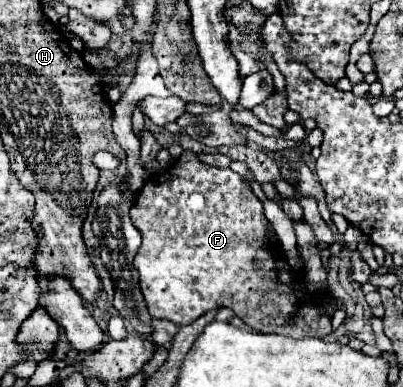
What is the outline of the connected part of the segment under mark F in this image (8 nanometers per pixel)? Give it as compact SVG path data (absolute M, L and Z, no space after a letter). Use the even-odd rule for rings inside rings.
M183 152L169 170L145 182L145 186L137 192L131 216L135 228L143 236L143 244L135 256L135 268L139 270L141 292L153 318L167 318L181 326L191 324L217 306L227 306L257 332L277 332L291 338L321 338L333 332L331 314L337 308L343 308L343 304L333 300L333 306L327 306L327 300L317 300L315 306L315 300L303 288L303 272L297 272L295 278L295 274L289 272L287 262L281 258L279 264L279 260L271 254L263 204L243 176L231 172L229 168L207 166L197 158L197 154Z

